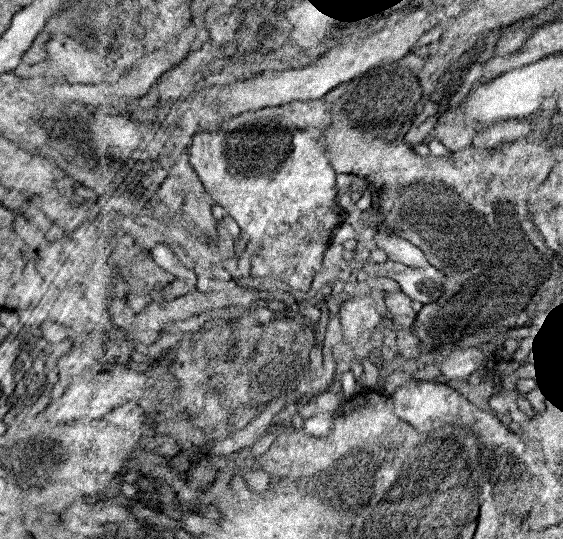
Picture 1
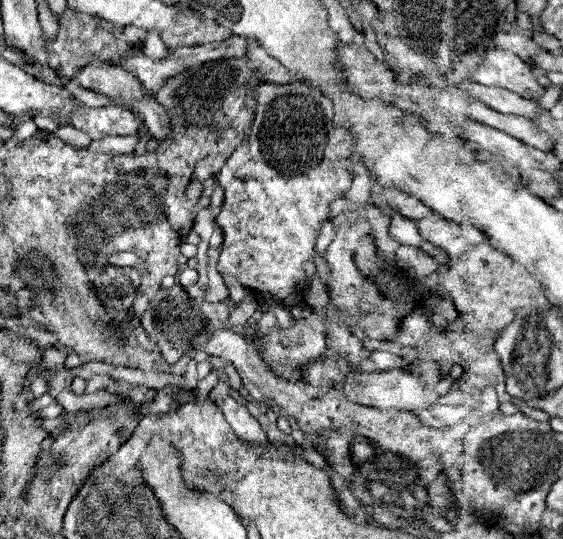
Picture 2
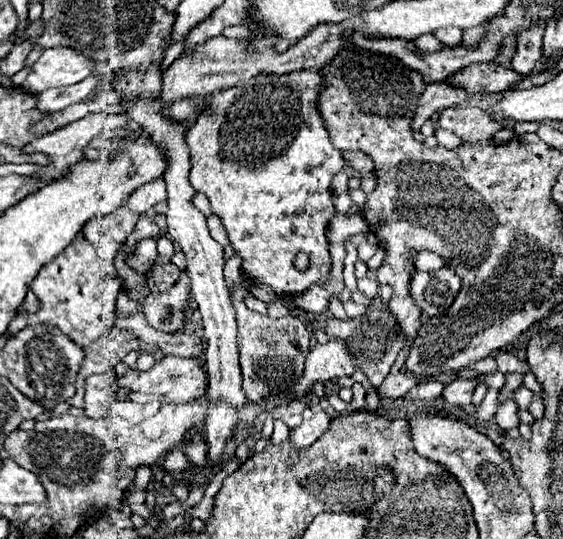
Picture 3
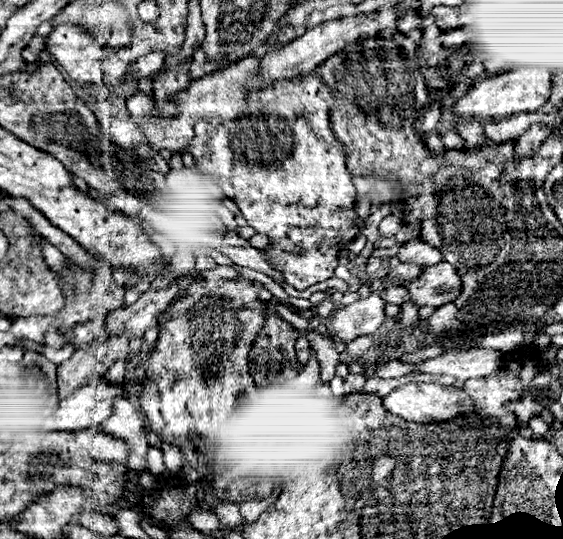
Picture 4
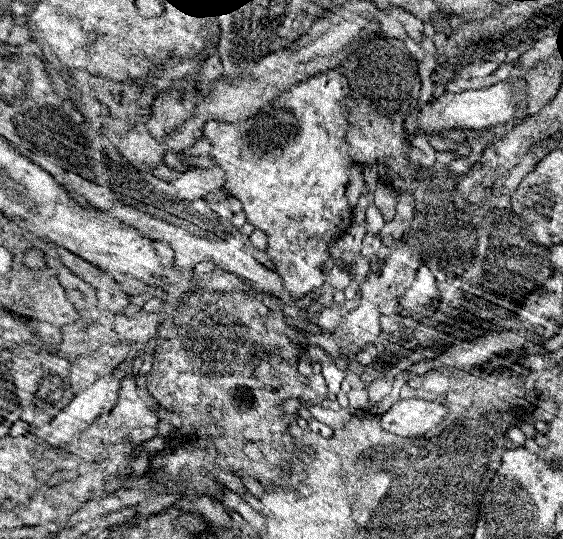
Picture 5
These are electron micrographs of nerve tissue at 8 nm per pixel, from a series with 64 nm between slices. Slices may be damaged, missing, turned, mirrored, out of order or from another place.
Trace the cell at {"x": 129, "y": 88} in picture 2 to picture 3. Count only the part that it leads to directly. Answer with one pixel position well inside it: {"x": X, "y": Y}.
{"x": 481, "y": 78}

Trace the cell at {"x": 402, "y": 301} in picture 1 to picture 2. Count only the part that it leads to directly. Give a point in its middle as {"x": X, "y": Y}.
{"x": 68, "y": 208}

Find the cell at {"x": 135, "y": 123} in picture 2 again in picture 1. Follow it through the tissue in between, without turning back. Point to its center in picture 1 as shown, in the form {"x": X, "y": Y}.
{"x": 458, "y": 135}

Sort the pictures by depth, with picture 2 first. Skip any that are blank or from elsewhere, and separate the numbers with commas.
2, 3, 1, 4, 5

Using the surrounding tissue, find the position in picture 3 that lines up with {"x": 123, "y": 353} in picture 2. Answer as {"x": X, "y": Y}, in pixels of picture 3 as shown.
{"x": 433, "y": 367}

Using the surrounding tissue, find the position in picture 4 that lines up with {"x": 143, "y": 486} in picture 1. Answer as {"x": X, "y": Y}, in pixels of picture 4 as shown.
{"x": 154, "y": 506}

